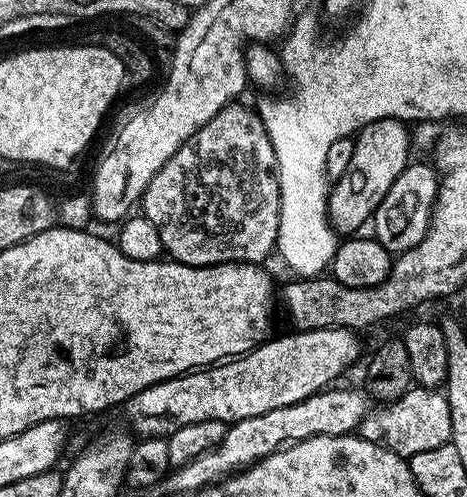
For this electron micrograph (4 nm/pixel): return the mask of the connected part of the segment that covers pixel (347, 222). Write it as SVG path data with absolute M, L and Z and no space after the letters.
M402 119L373 121L354 136L355 148L342 177L334 180L327 200L327 213L336 232L355 233L363 222L370 220L381 205L389 185L406 169L411 155L411 135Z

